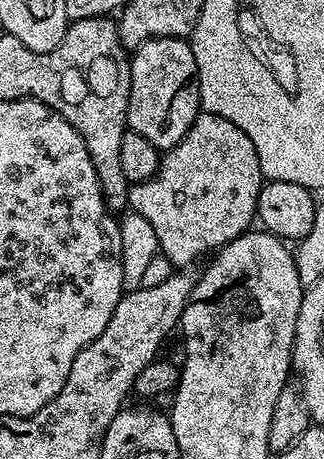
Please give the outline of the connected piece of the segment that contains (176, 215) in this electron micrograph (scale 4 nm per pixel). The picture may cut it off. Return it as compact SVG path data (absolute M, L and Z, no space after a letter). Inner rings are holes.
M199 110L188 133L184 133L180 142L161 156L156 174L148 181L131 186L128 207L156 229L158 250L168 257L171 268L186 269L201 255L209 256L238 235L251 230L258 214L258 194L263 182L260 157L256 157L256 148L252 141L248 141L248 133L236 129L236 125L224 121L224 117Z

